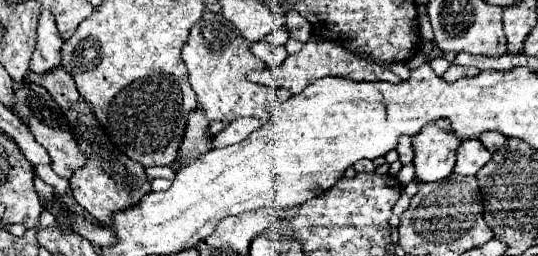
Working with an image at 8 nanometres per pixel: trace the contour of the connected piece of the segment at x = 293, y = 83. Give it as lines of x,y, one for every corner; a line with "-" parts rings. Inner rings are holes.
315,38
305,42
305,46
297,54
289,54
281,68
253,70
253,72
247,74
247,80
249,82
257,82
257,84
265,84
265,86
273,86
273,88
287,88
293,94
299,94
305,86
309,86
311,82
315,82
319,78
325,78
325,76
339,76
339,78
367,80
367,82
373,82
373,80
399,82
399,78
393,72
381,68
379,64
369,64
365,60
359,60
355,54
345,50
341,44
337,44
337,42
323,42
323,40
315,40

